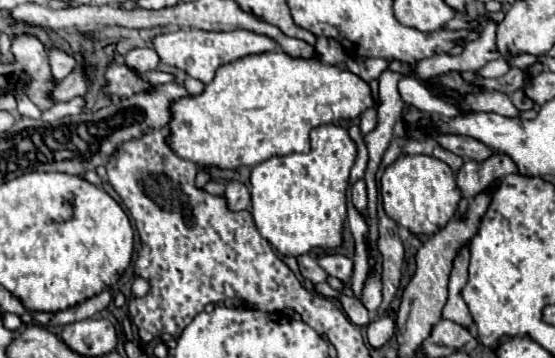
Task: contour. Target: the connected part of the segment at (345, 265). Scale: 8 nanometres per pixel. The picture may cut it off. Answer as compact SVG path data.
M342 254L318 256L318 264L326 270L326 274L336 276L342 282L348 282L352 278L352 260Z

